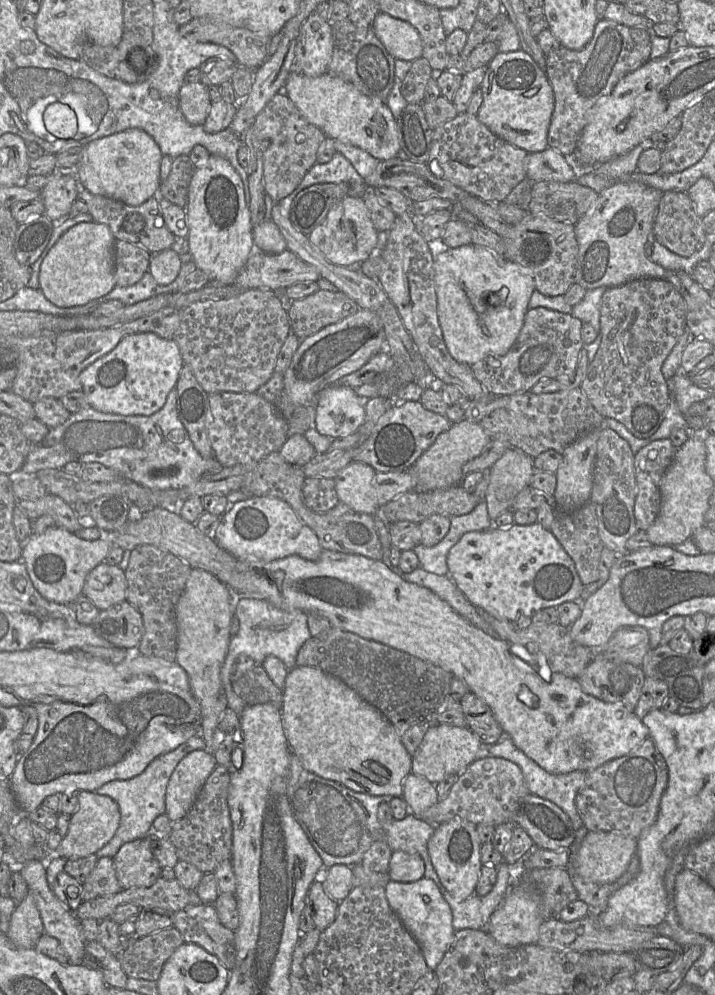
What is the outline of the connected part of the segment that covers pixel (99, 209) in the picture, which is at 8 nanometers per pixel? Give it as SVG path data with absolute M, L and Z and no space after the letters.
M79 186L77 198L86 203L88 213L92 215L95 222L106 224L110 228L116 240L124 240L144 247L151 254L171 248L177 240L164 222L159 207L159 195L151 197L139 206L130 206L112 198L92 194L84 187Z

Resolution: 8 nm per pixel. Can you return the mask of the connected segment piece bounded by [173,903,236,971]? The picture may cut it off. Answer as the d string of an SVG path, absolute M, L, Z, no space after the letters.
M213 904L189 905L173 915L173 926L185 943L194 943L215 955L231 971L235 966L235 931L223 926Z

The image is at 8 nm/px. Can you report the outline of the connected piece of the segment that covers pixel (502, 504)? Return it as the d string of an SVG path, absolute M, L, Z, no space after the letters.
M513 447L508 448L487 471L486 504L493 522L505 511L511 510L516 496L530 485L535 471L534 459Z

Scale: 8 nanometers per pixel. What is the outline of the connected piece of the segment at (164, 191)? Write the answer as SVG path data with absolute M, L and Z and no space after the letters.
M188 155L174 158L168 178L160 184L159 195L177 206L185 208L188 203L188 190L194 168Z

